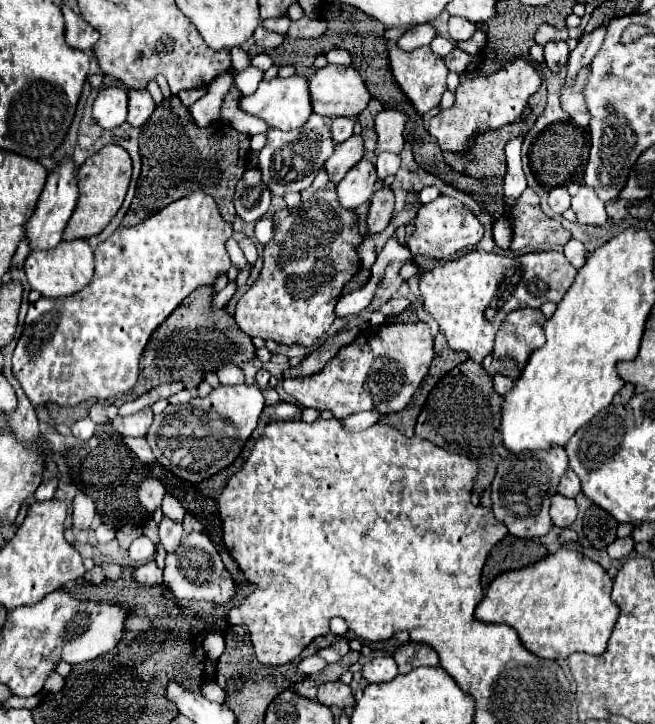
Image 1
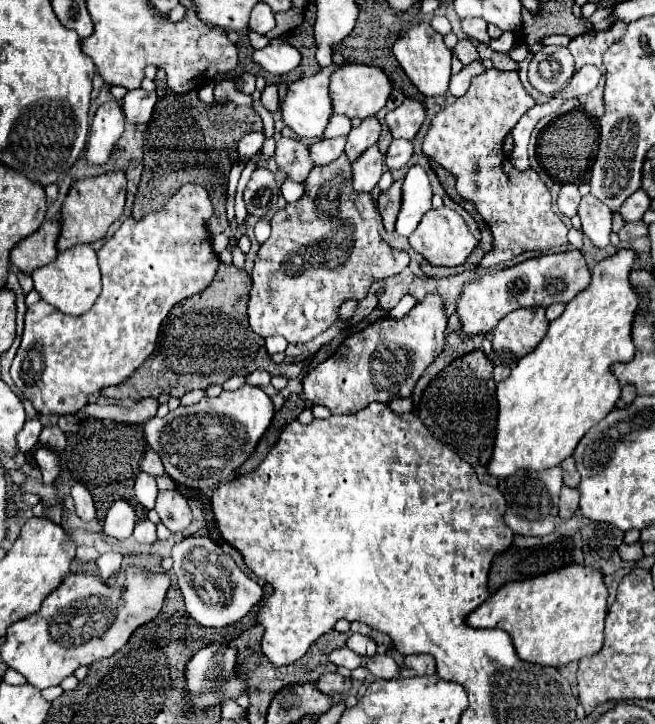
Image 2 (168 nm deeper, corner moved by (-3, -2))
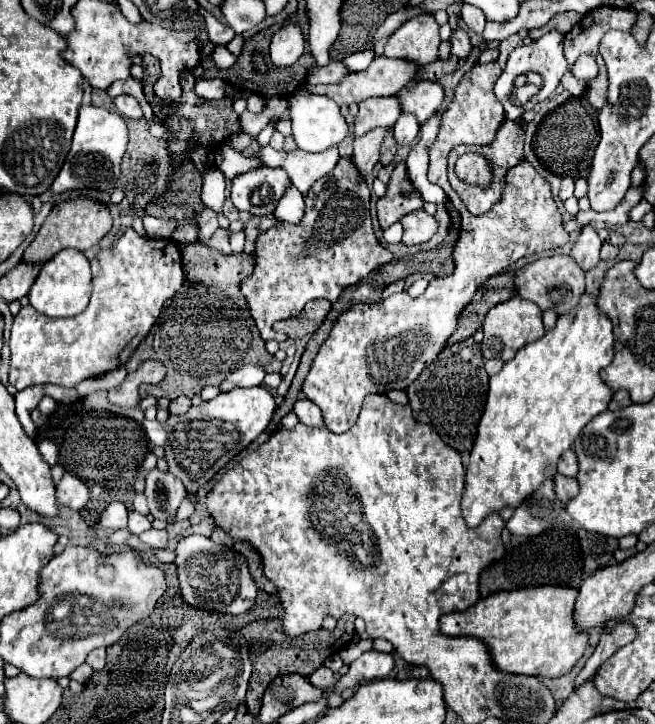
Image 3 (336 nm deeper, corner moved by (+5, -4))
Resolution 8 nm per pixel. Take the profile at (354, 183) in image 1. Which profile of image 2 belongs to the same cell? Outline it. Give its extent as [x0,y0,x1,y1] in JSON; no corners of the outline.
[352,145,386,193]

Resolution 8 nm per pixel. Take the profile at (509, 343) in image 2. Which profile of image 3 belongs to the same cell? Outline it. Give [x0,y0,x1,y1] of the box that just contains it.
[480,295,546,361]

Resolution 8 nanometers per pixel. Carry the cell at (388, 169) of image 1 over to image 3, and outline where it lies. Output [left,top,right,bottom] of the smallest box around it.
[394,113,420,145]

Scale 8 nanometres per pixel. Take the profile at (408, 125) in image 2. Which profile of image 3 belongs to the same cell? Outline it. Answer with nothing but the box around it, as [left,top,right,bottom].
[398,81,444,123]

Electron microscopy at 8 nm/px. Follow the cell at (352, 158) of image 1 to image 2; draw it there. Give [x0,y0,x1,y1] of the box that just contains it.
[344,117,380,161]

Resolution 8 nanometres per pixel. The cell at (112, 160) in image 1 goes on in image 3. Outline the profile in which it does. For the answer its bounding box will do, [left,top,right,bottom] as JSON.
[22,199,112,265]

